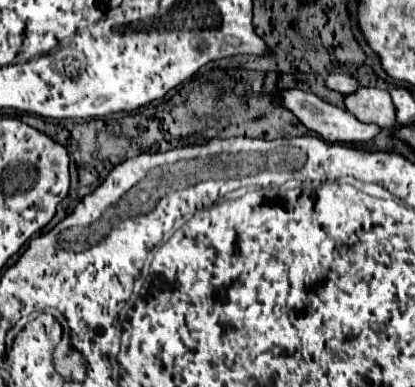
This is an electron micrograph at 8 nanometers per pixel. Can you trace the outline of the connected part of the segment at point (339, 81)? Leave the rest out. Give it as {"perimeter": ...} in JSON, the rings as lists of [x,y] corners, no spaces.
{"perimeter":[[[343,73],[327,75],[327,77],[325,77],[325,85],[327,85],[329,89],[333,89],[333,91],[343,93],[343,95],[345,95],[345,93],[353,93],[353,91],[359,87],[359,83],[357,83],[355,77],[343,75]]]}

